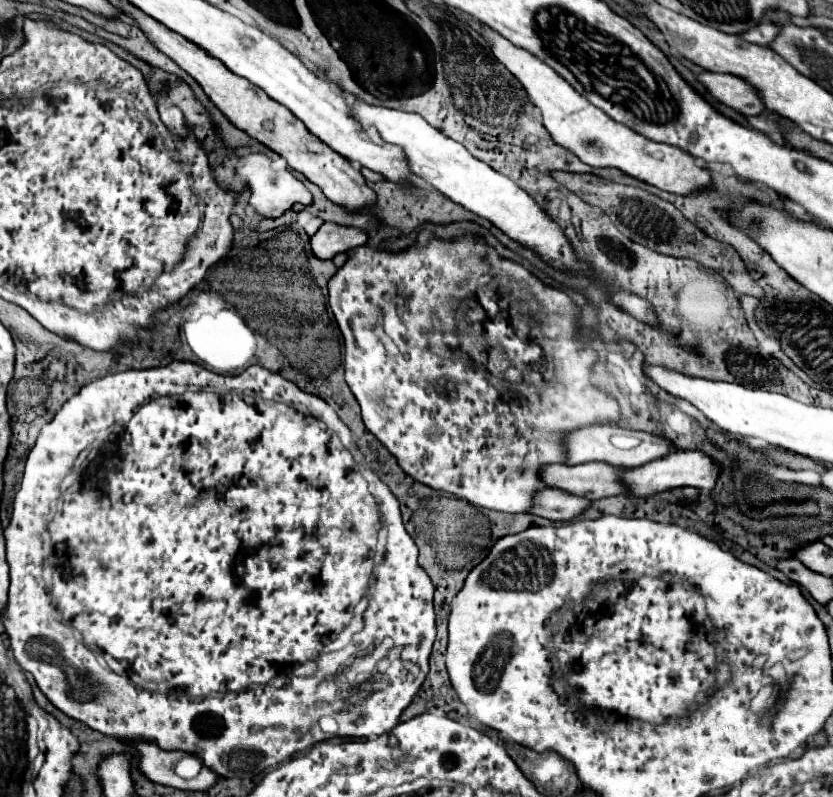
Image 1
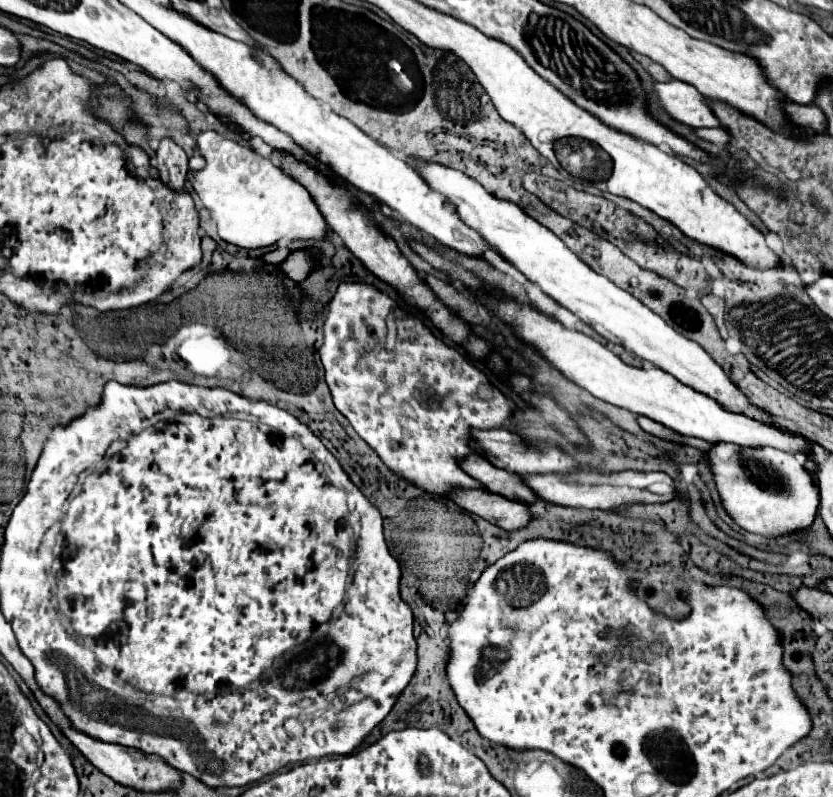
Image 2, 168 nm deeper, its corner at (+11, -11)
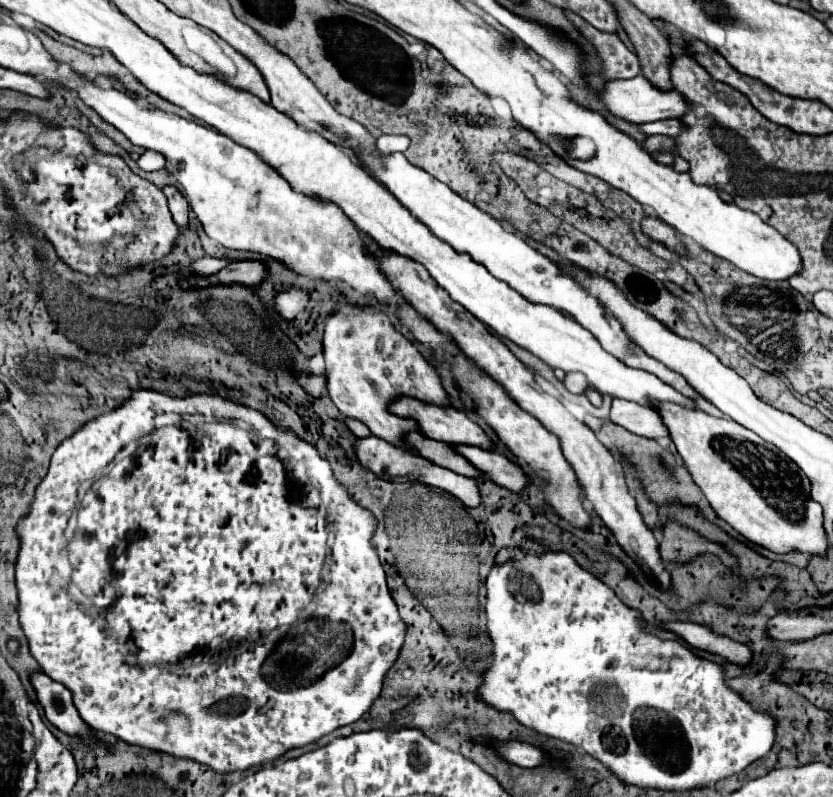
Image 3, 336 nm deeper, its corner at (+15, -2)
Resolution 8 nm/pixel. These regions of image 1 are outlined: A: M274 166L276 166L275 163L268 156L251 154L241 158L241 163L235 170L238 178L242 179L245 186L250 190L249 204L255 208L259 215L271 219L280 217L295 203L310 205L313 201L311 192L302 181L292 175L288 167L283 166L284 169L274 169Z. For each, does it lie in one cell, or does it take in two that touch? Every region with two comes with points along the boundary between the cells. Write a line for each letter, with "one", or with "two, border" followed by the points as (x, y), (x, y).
A: one

